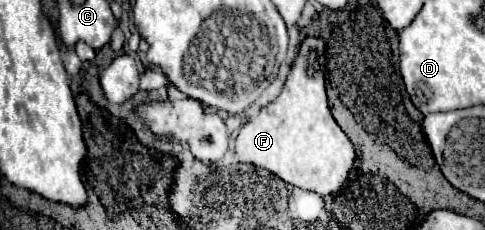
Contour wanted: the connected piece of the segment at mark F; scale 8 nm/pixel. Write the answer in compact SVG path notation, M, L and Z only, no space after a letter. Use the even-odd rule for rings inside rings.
M306 37L300 43L282 93L262 107L254 119L242 125L236 137L236 155L242 163L268 169L294 187L308 189L318 195L332 195L346 185L356 153L328 109L324 51L326 43L318 37Z

